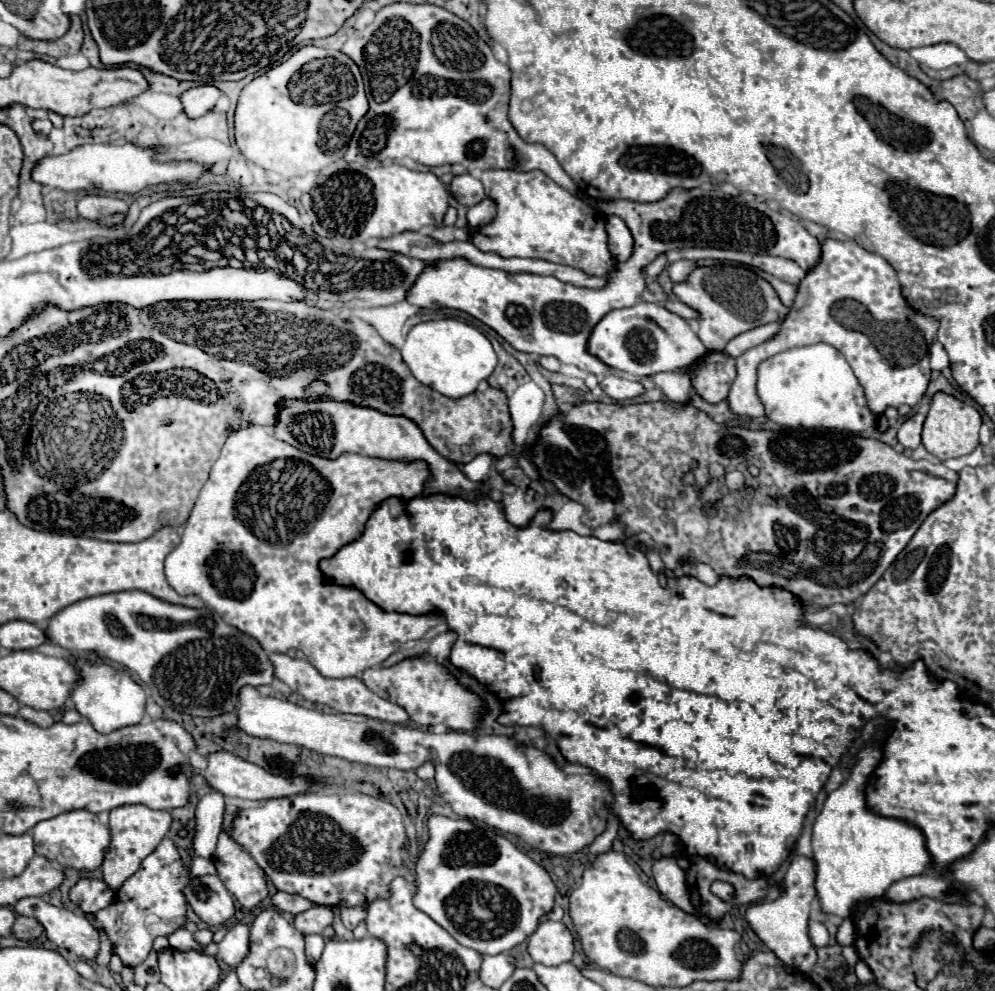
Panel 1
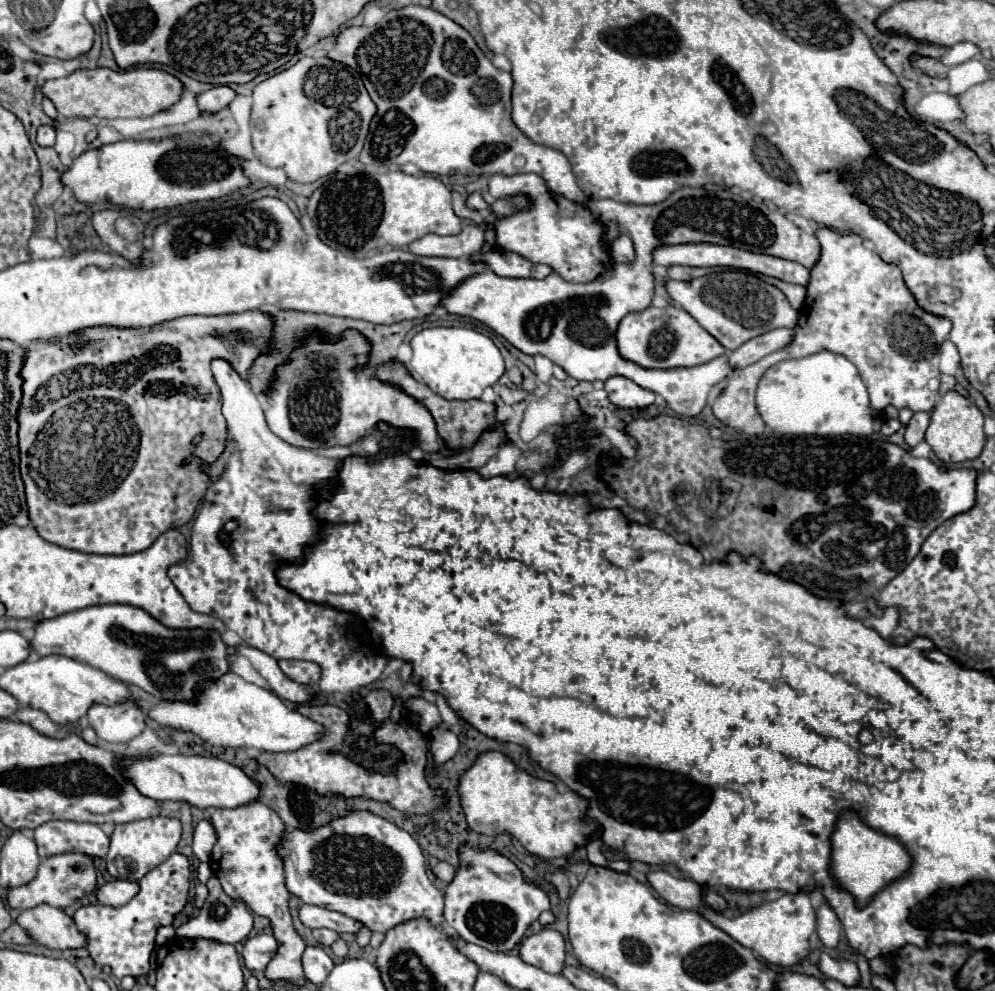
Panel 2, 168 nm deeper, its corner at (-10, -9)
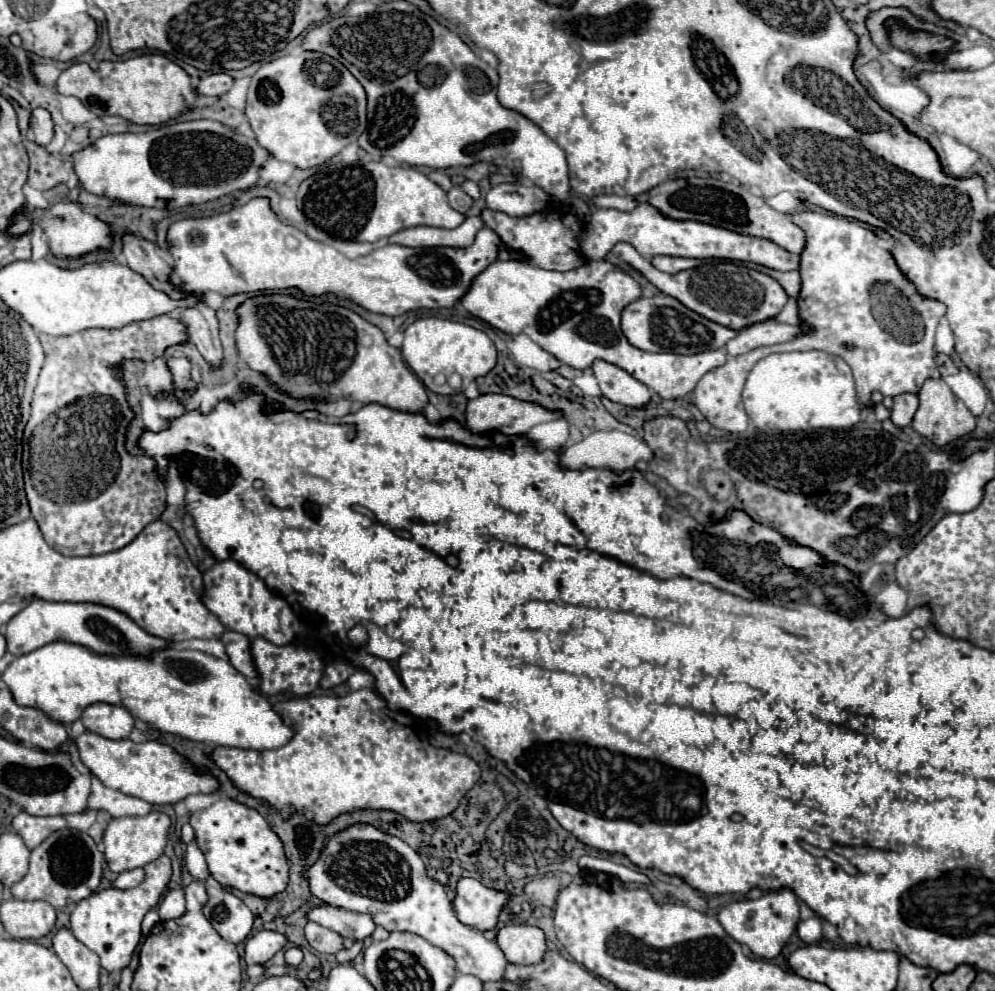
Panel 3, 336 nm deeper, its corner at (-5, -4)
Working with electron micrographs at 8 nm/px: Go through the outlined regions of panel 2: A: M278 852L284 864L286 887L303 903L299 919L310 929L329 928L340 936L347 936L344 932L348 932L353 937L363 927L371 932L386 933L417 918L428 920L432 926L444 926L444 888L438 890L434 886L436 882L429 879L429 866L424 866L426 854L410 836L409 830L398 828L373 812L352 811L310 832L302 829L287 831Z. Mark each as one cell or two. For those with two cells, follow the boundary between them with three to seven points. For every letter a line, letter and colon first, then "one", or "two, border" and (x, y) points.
A: two, border (303, 904), (319, 905), (339, 911), (353, 919), (357, 919), (364, 926)

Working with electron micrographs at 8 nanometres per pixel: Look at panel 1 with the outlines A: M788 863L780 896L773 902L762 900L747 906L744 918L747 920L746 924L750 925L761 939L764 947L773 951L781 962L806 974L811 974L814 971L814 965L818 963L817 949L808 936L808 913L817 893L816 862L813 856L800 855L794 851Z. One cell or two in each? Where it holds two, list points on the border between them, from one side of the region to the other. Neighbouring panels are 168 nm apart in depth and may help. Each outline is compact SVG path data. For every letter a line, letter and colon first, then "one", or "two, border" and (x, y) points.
A: one

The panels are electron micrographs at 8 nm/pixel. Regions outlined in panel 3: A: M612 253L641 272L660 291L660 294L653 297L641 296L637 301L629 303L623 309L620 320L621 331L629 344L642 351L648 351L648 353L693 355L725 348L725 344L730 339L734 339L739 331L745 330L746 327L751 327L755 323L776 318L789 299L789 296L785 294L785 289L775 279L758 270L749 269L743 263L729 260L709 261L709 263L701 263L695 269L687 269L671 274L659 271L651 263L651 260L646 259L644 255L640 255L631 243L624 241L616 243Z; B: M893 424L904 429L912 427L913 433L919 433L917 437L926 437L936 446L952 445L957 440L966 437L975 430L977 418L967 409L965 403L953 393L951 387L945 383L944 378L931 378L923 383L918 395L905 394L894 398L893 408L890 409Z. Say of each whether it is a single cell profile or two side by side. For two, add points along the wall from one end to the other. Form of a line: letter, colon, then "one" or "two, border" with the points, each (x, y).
A: two, border (660, 293), (668, 294), (702, 316), (722, 326), (738, 331)
B: two, border (918, 395), (918, 406), (910, 425)

